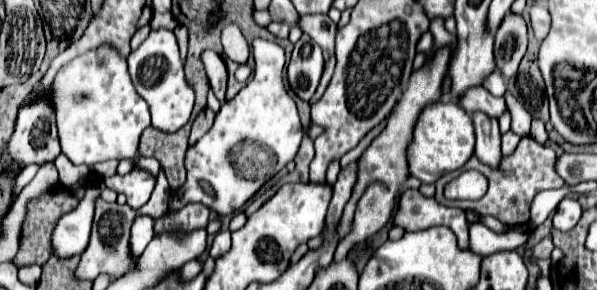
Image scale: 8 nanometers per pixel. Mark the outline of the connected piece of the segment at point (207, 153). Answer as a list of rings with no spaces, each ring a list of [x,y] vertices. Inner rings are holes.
[[[253,39],[251,43],[255,67],[253,67],[253,79],[227,103],[223,103],[221,113],[215,117],[215,125],[207,135],[203,135],[193,147],[187,149],[185,167],[187,167],[187,183],[177,195],[171,193],[169,207],[181,209],[187,203],[203,203],[211,209],[215,209],[221,217],[233,215],[235,211],[243,209],[243,205],[249,201],[255,191],[267,183],[279,169],[283,169],[295,155],[303,137],[303,127],[299,121],[297,105],[287,95],[283,87],[283,65],[285,65],[285,53],[283,47],[267,41],[267,39]],[[245,141],[257,141],[267,145],[275,153],[275,163],[269,167],[269,171],[261,171],[261,177],[245,177],[235,169],[235,153],[237,147]],[[201,181],[207,181],[215,195],[209,195],[203,191]]]

